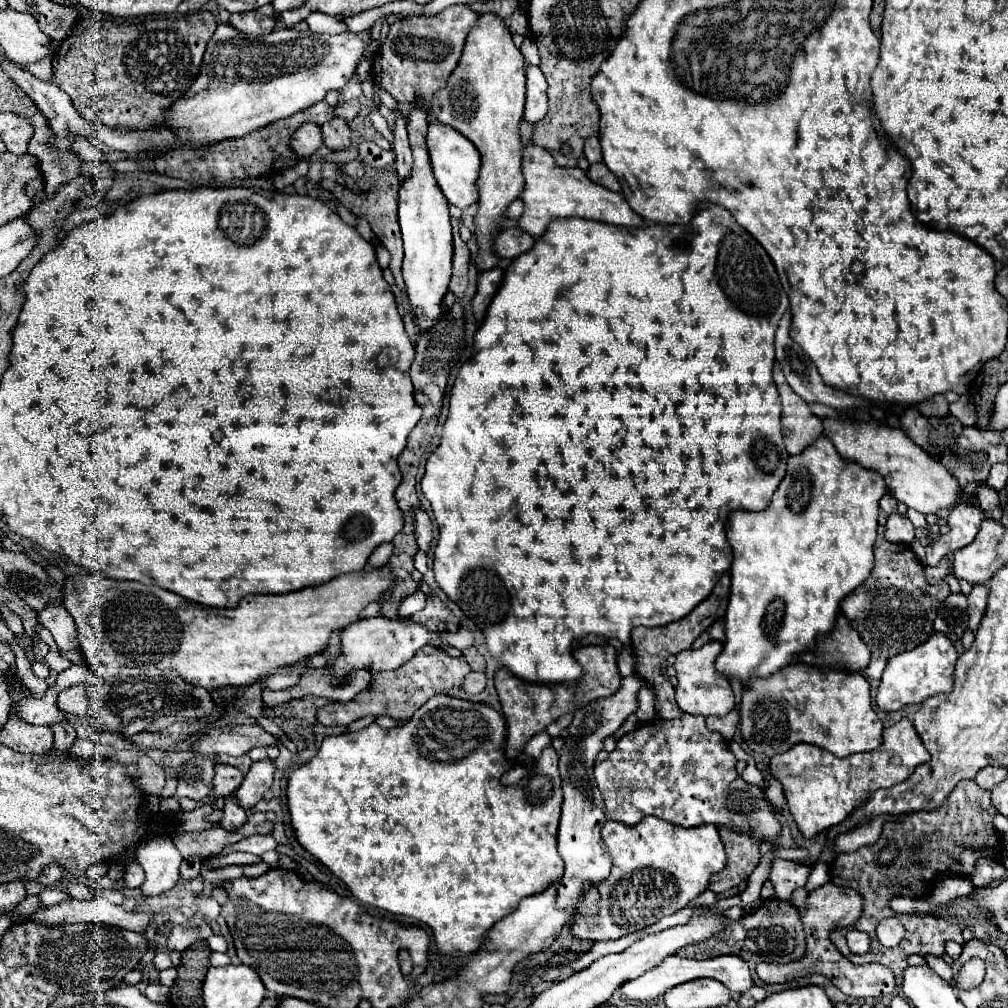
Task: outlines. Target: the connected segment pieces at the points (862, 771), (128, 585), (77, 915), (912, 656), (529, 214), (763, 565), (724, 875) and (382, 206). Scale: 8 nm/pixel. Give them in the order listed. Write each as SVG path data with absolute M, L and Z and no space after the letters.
M901 719L883 729L883 743L871 753L867 751L849 757L835 757L817 745L797 743L789 751L775 755L769 763L769 771L781 781L787 807L803 837L809 839L823 829L839 825L853 811L853 807L867 801L873 791L905 781L913 769L925 761L929 761L929 753L919 733L909 719Z
M355 571L337 575L321 585L305 587L301 591L285 595L249 595L239 601L235 609L213 609L197 605L181 595L175 595L157 585L143 585L139 581L113 581L103 575L81 575L65 581L63 605L75 619L77 641L81 655L89 669L99 677L115 677L125 665L149 663L159 669L175 669L187 683L223 691L227 687L245 687L279 669L291 667L303 659L321 653L335 631L343 631L347 625L359 621L361 611L371 601L381 601L381 595L389 591L389 571Z
M101 897L91 901L67 899L51 907L41 907L29 919L47 927L69 923L105 923L137 933L141 933L151 923L151 917L145 911L125 911L121 905L111 905Z
M933 633L921 647L915 647L913 651L905 651L905 655L895 655L887 661L887 667L881 677L881 685L877 691L877 705L883 711L897 711L905 705L921 703L927 697L933 697L937 693L949 693L953 691L953 671L955 661L959 653L953 645L953 641L941 633Z
M525 145L523 151L523 177L525 177L525 189L521 193L521 199L525 203L525 211L519 219L519 227L533 235L535 239L541 237L547 229L547 225L553 219L559 217L583 217L583 219L595 219L611 225L623 225L623 227L637 227L645 225L639 215L629 207L625 197L621 193L609 191L607 187L601 187L593 183L579 167L559 167L549 151L535 145Z
M821 437L807 447L807 451L789 457L787 475L765 511L733 511L729 515L725 531L733 549L731 593L725 613L725 645L715 659L717 673L745 687L749 679L769 677L795 661L799 653L817 647L817 637L833 629L841 611L839 603L855 591L873 569L879 499L885 491L885 481L877 471L843 461L833 443Z
M725 827L719 829L721 839L727 849L727 867L711 877L711 891L723 893L737 887L742 881L747 880L755 867L759 864L759 845L745 833L733 833Z
M389 173L383 175L379 179L379 185L373 187L367 195L355 195L349 189L345 189L343 185L331 181L331 179L321 179L321 187L329 189L353 215L359 215L363 219L367 219L367 223L371 225L373 233L381 239L381 243L387 247L387 251L393 257L393 263L403 261L403 241L401 241L401 231L399 231L399 223L397 223L397 189L399 189L399 179L397 175Z

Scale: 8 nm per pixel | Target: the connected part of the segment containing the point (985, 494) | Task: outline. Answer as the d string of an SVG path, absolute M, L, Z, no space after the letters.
M987 483L979 485L977 489L977 501L981 505L981 509L985 511L987 517L993 517L993 519L1001 519L1001 511L999 511L999 497L997 497L997 491L993 487L989 487Z

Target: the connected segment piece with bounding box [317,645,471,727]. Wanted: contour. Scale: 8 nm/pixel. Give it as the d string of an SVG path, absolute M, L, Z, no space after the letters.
M423 647L421 651L417 651L417 655L413 655L413 659L409 659L407 663L403 663L399 669L395 671L371 671L371 685L367 689L363 689L359 695L355 695L355 699L347 701L347 703L329 703L325 707L321 707L317 711L317 723L321 725L349 725L365 715L389 715L399 723L405 723L411 719L411 715L433 695L439 693L447 693L453 687L463 687L463 679L471 673L469 663L465 661L465 657L451 657L447 655L443 649L439 647Z

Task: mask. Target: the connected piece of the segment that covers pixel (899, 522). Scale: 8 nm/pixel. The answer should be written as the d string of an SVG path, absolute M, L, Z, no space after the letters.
M899 513L889 515L885 539L891 543L911 543L915 539L915 527L907 519L907 515L899 515Z

